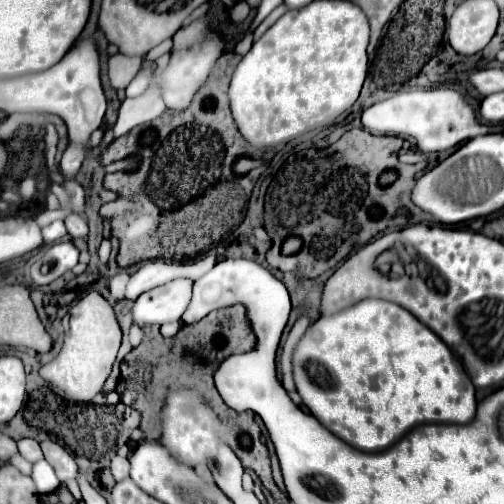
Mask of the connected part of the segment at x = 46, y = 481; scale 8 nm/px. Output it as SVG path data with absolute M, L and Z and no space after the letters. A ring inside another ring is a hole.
M42 459L38 463L34 463L34 471L32 471L32 479L36 481L36 487L40 493L52 493L58 489L60 481L54 473L54 469Z

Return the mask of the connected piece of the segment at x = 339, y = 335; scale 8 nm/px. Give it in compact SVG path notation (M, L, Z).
M364 299L358 305L352 305L350 309L336 313L334 317L320 317L314 325L310 325L306 335L302 337L302 341L298 343L298 347L294 351L294 381L296 381L296 389L298 389L304 405L308 407L308 411L326 429L330 429L336 437L340 437L342 441L346 441L348 445L352 445L360 451L382 451L382 449L390 447L394 441L402 439L418 423L468 423L474 419L474 413L476 413L476 397L474 397L476 389L474 389L472 381L468 379L468 375L464 373L460 361L448 349L448 345L434 331L430 331L426 325L422 325L412 313L408 313L406 309L402 309L396 303L382 301L382 299Z

